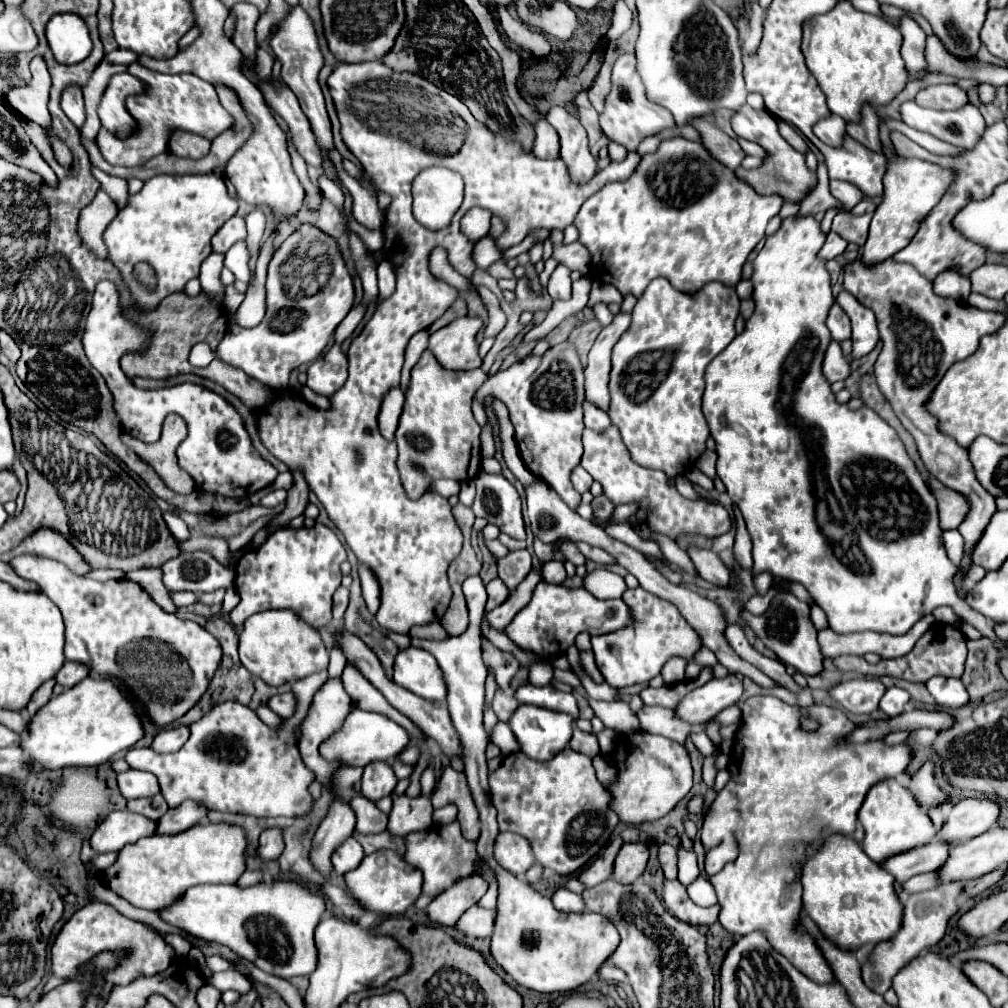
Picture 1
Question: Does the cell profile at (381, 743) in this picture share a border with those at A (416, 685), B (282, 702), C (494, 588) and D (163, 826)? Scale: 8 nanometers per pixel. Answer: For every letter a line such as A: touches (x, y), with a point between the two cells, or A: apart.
A: apart
B: apart
C: apart
D: apart

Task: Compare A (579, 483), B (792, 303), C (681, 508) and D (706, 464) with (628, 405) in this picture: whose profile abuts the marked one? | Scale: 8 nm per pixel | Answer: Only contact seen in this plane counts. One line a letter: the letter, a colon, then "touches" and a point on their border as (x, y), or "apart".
A: apart
B: touches (704, 386)
C: touches (635, 461)
D: touches (699, 456)

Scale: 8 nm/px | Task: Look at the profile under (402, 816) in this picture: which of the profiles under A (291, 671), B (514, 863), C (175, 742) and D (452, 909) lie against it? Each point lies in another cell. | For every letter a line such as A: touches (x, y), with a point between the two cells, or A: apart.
A: apart
B: apart
C: apart
D: apart

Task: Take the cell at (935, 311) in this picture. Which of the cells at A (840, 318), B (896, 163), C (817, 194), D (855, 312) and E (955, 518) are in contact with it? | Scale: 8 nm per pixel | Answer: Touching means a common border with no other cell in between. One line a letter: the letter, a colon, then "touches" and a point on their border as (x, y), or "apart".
A: apart
B: touches (875, 263)
C: apart
D: touches (867, 307)
E: touches (957, 493)

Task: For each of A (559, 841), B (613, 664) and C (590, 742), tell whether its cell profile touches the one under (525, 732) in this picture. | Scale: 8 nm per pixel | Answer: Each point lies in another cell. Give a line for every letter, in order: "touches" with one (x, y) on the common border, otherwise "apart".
A: touches (543, 760)
B: apart
C: touches (571, 736)

